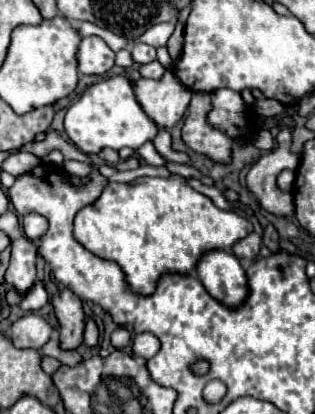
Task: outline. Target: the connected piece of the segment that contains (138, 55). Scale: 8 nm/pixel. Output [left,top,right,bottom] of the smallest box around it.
[132,44,156,64]

